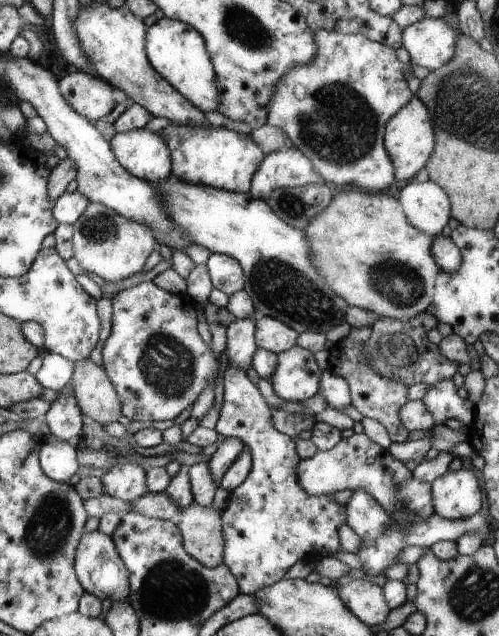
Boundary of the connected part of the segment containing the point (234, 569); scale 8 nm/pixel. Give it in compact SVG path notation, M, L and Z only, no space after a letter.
M224 366L224 384L219 393L220 412L215 429L222 436L239 437L252 454L252 470L246 480L229 493L227 506L221 513L225 533L225 560L230 572L237 577L241 594L252 595L262 586L272 586L286 576L286 572L298 560L304 560L310 554L336 556L342 550L338 544L338 524L346 520L346 506L340 506L332 494L309 494L298 484L298 456L294 437L278 432L273 424L272 408L268 407L264 396L247 372L232 366Z

